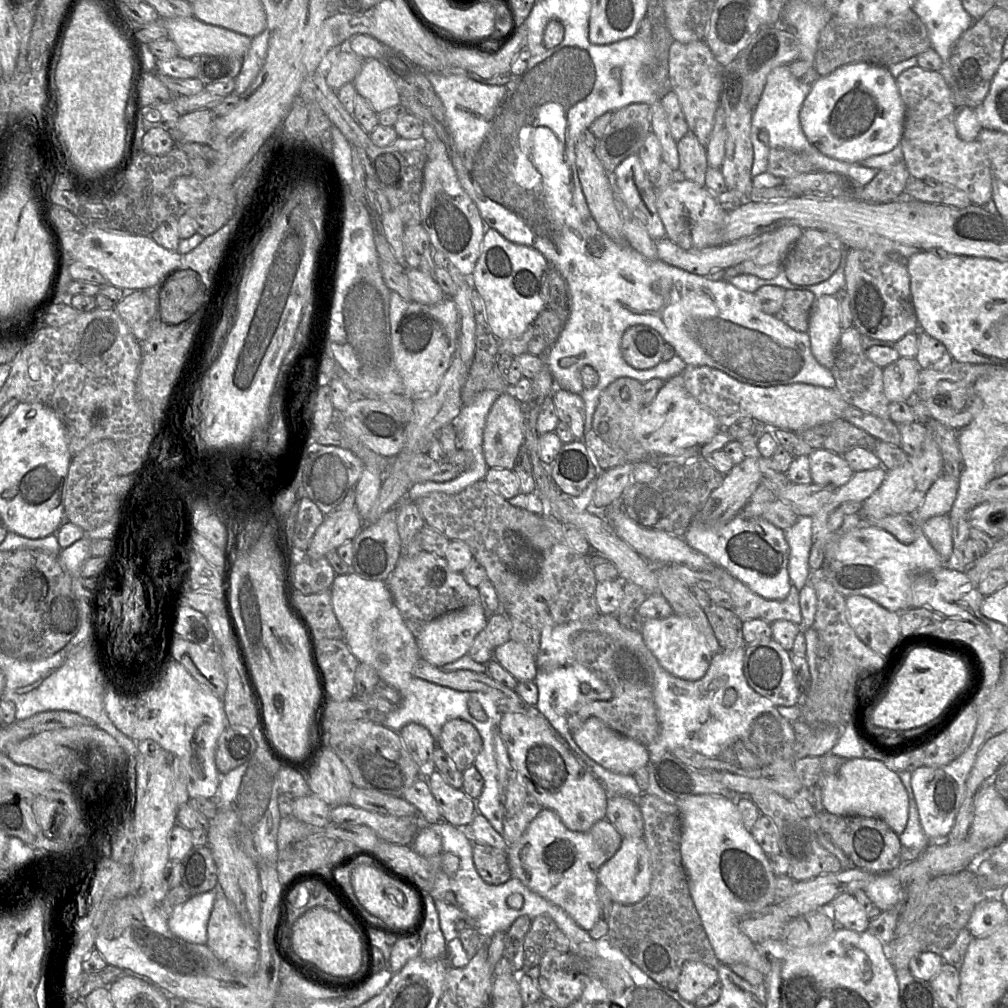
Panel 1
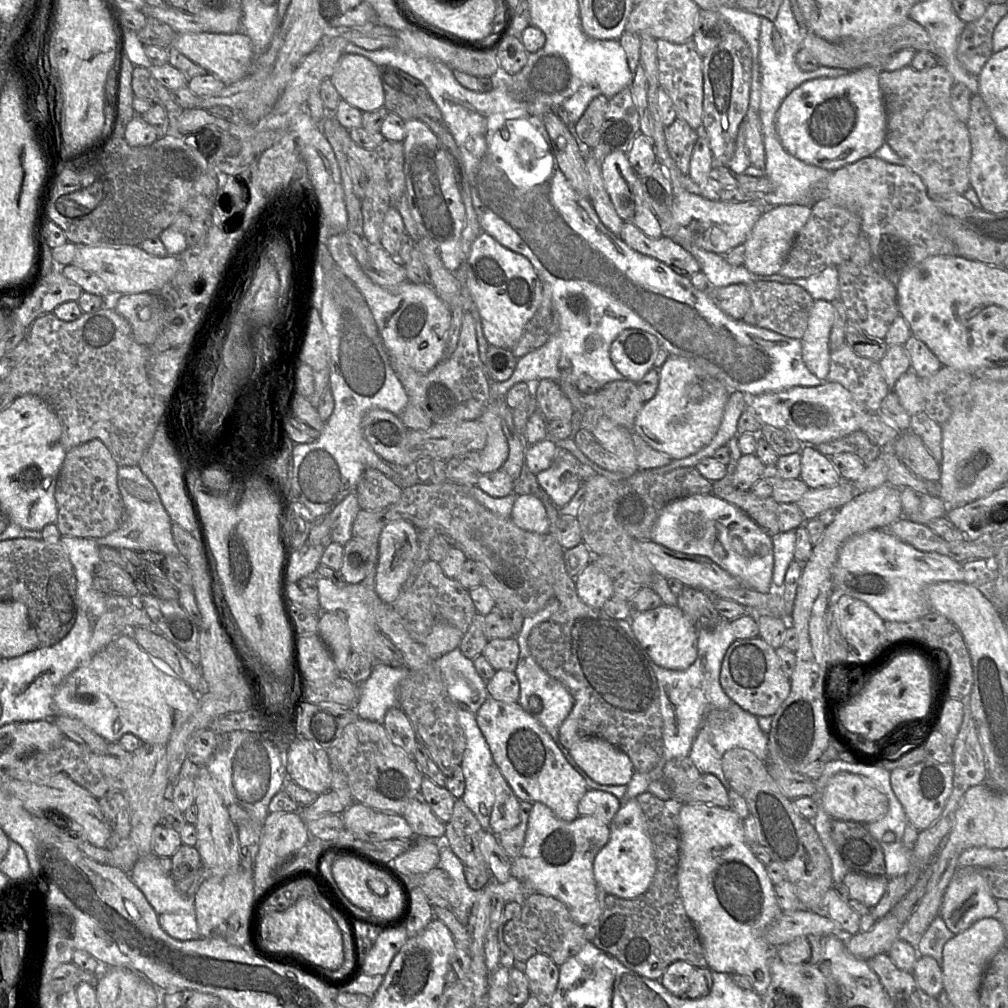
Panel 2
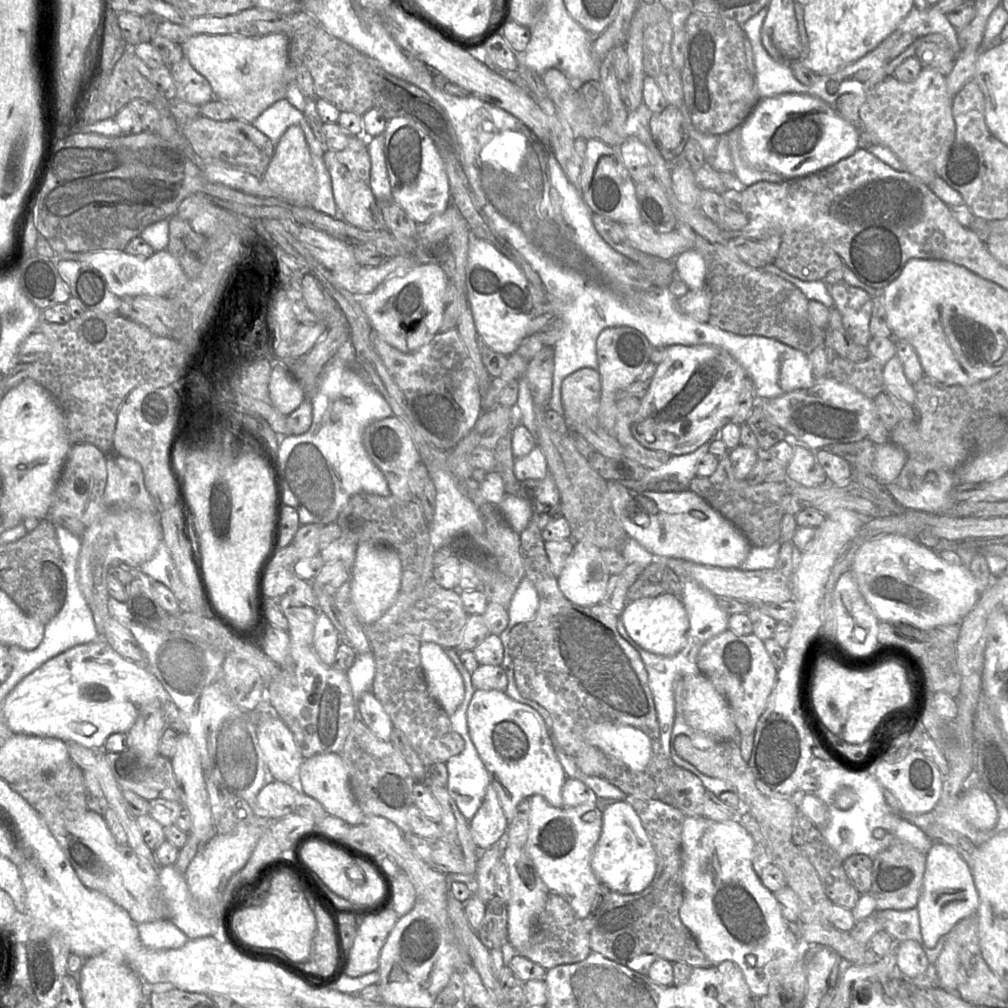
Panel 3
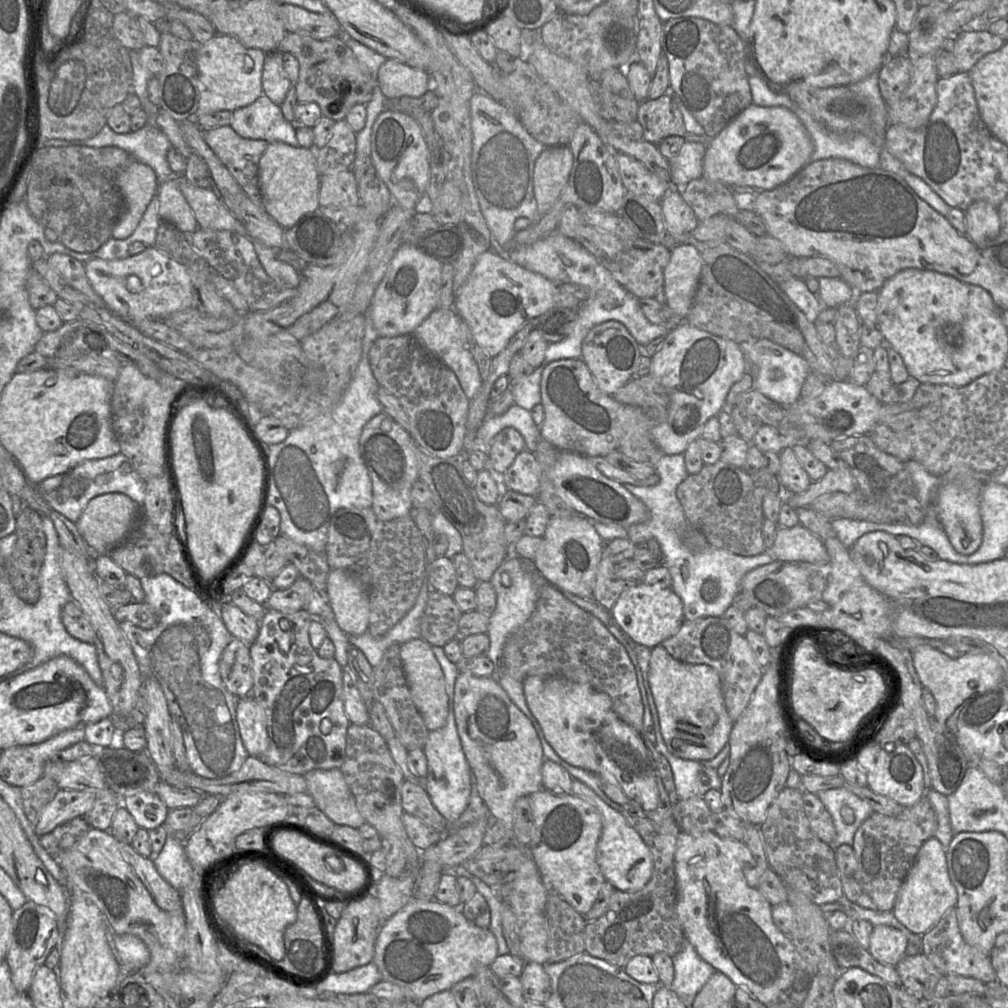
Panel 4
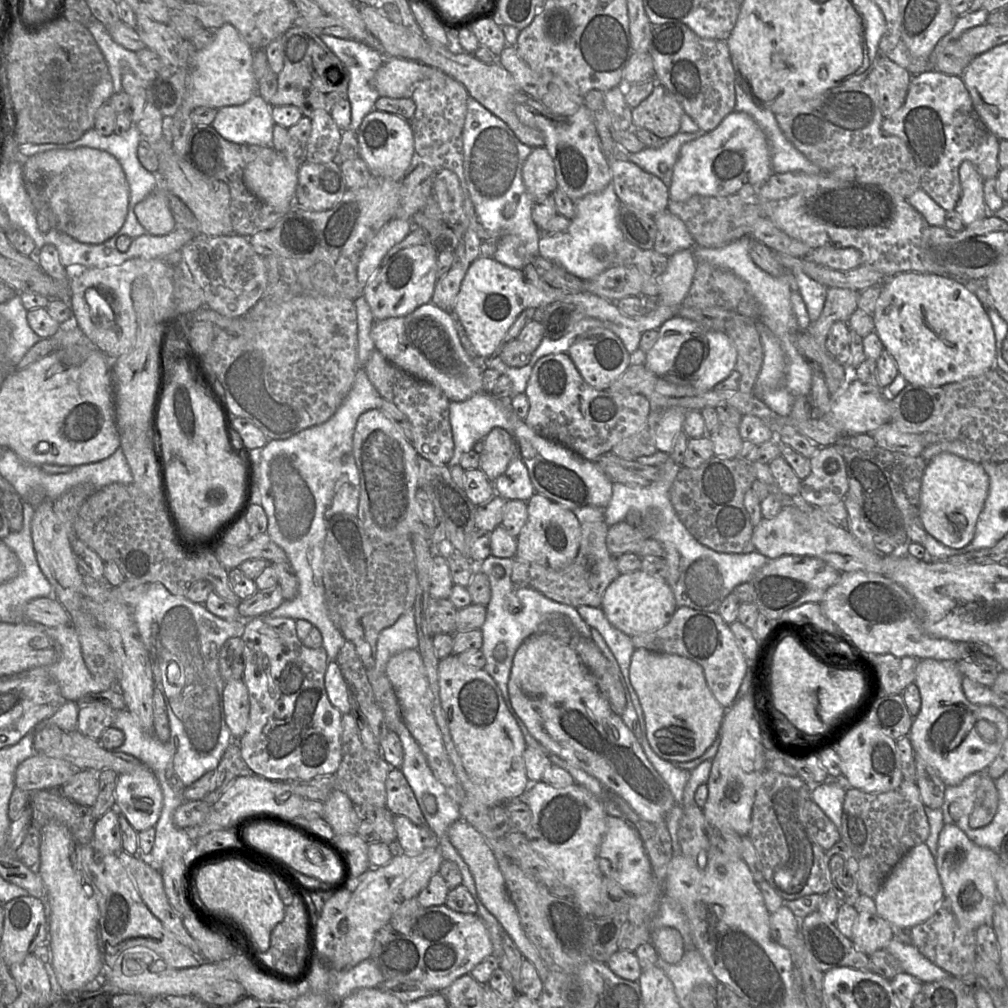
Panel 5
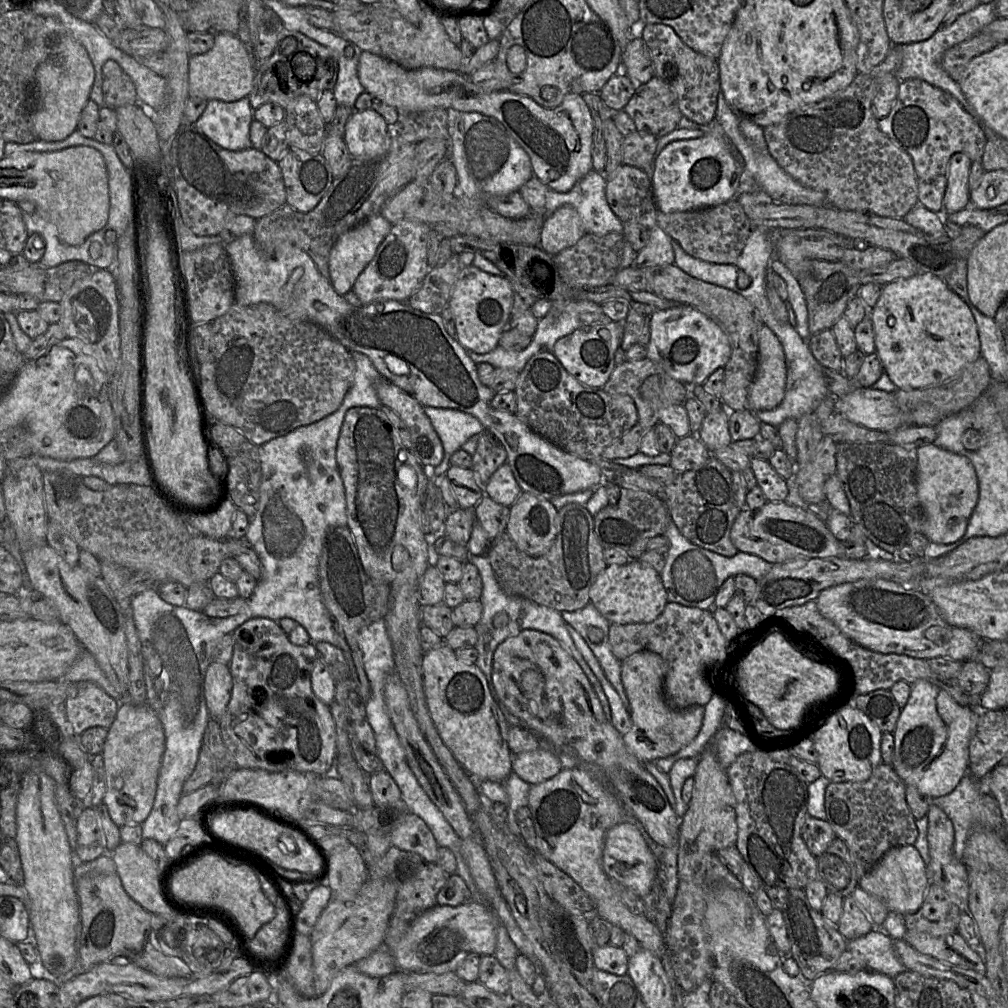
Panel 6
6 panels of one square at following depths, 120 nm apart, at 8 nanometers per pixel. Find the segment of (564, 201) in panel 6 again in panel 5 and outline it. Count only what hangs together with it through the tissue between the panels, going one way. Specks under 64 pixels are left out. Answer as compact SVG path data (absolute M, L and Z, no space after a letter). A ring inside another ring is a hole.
M608 185L601 192L576 200L575 206L576 214L566 231L541 236L539 254L586 281L613 266L617 247L624 240L618 225L620 201L612 185Z

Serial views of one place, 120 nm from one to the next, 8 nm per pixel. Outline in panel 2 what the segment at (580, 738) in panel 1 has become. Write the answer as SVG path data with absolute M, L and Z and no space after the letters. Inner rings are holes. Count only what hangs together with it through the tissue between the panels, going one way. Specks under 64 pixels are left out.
M585 738L570 753L577 766L599 784L626 786L635 773L629 756L600 738Z

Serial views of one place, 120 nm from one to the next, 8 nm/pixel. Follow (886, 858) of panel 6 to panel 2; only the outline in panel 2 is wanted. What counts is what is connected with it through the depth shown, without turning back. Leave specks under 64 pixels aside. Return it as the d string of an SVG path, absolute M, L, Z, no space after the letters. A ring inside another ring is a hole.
M960 867L944 892L939 917L954 934L980 919L997 916L997 900L978 868L981 867Z

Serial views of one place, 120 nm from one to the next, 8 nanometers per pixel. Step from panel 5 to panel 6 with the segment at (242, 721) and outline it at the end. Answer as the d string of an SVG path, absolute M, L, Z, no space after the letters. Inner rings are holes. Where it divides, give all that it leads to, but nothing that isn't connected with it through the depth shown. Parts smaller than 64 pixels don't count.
M213 661L205 674L204 696L211 718L218 720L231 698L233 681L227 665Z

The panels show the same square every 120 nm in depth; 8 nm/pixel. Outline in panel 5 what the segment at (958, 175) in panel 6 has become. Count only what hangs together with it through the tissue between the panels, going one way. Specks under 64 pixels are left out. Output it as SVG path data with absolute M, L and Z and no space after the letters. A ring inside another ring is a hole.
M970 161L959 166L961 195L954 211L959 215L964 227L988 216L983 194L983 179Z

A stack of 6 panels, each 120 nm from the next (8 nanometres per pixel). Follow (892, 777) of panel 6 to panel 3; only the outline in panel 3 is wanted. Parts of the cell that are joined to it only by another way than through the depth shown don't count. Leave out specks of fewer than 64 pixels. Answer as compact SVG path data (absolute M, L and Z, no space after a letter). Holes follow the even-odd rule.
M898 843L873 858L872 885L869 894L876 901L877 910L903 911L916 907L922 891L926 856L914 847Z

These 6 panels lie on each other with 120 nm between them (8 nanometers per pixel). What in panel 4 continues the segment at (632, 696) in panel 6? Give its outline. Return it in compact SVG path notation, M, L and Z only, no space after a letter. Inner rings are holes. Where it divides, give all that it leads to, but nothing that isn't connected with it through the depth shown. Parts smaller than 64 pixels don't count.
M661 645L651 649L648 684L658 713L660 731L667 750L686 760L713 759L727 744L734 721L728 714L718 673L704 664L689 664L670 655Z

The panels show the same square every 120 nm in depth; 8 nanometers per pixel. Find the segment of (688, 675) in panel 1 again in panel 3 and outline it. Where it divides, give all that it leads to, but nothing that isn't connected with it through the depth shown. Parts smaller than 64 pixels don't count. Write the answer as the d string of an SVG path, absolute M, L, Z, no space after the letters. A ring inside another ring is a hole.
M666 592L627 603L618 619L624 623L630 637L650 653L670 657L679 653L686 645L689 620L679 596Z

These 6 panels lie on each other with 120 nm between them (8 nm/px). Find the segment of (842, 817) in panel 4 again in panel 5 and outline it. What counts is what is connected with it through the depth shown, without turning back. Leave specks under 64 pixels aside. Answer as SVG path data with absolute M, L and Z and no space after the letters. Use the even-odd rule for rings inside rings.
M824 782L820 785L812 785L810 798L822 809L839 830L845 790L837 784Z

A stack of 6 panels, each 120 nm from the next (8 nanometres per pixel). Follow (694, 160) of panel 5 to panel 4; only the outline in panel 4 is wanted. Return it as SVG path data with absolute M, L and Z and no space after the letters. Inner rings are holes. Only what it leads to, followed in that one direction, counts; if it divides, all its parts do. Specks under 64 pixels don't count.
M751 104L708 143L702 176L730 188L751 186L758 190L772 190L807 165L813 149L809 133L794 112L785 107Z

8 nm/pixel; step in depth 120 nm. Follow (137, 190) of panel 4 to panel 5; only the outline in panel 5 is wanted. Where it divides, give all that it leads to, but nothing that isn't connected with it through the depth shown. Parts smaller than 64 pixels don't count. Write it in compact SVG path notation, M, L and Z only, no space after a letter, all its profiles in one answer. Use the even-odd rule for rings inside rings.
M87 147L40 152L25 159L22 171L25 188L27 183L43 186L57 218L57 229L78 242L102 243L115 236L122 228L128 214L129 186L120 163L108 152Z

